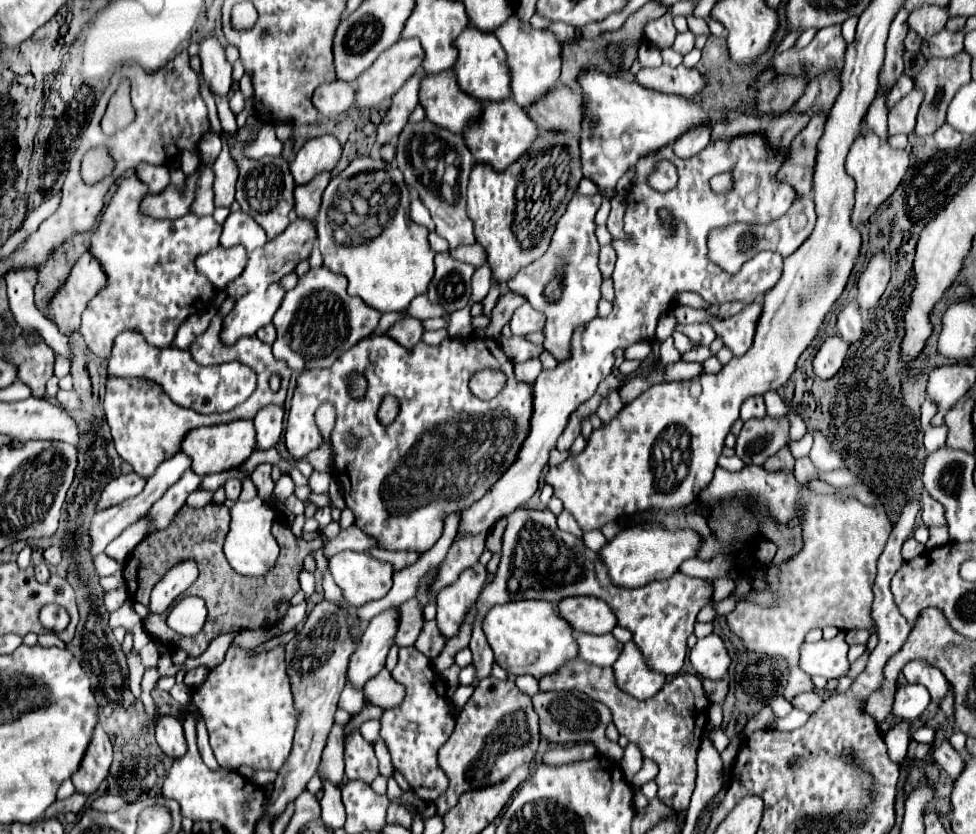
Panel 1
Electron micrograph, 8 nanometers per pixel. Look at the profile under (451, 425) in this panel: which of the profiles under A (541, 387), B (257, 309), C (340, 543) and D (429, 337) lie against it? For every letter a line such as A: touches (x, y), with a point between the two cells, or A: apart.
A: touches (515, 459)
B: apart
C: touches (367, 533)
D: touches (433, 345)

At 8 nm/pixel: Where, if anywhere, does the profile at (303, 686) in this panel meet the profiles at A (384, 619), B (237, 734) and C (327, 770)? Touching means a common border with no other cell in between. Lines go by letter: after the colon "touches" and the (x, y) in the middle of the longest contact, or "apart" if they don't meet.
A: touches (349, 658)
B: touches (293, 704)
C: touches (323, 748)

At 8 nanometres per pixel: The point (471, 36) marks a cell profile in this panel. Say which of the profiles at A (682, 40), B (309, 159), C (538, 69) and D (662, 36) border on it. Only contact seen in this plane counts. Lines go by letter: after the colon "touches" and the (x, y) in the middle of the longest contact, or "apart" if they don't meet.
A: apart
B: apart
C: touches (506, 62)
D: apart

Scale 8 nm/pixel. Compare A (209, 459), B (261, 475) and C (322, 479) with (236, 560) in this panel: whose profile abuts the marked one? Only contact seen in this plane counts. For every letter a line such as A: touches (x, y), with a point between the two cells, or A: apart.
A: apart
B: touches (263, 498)
C: apart

